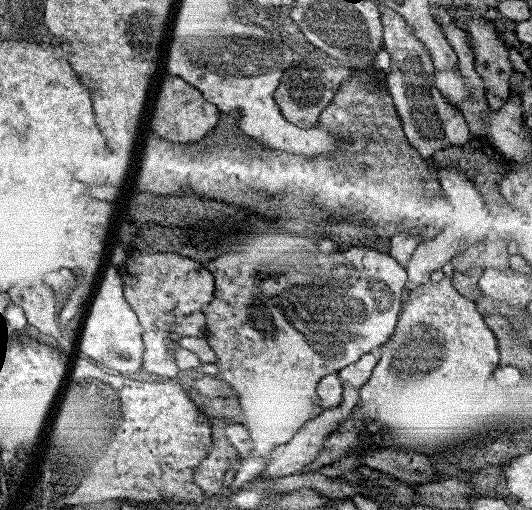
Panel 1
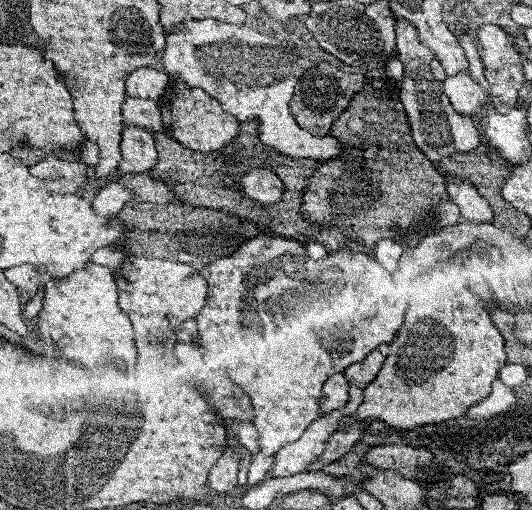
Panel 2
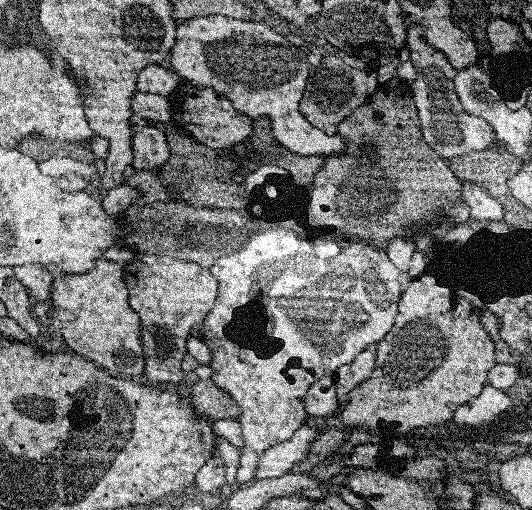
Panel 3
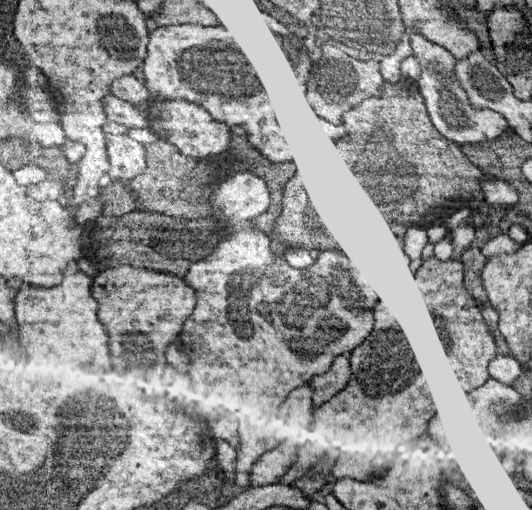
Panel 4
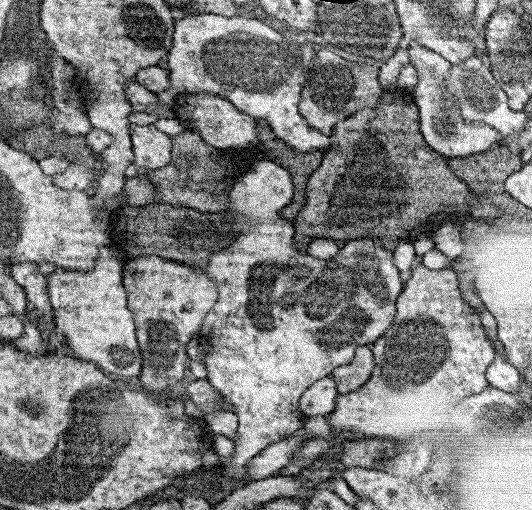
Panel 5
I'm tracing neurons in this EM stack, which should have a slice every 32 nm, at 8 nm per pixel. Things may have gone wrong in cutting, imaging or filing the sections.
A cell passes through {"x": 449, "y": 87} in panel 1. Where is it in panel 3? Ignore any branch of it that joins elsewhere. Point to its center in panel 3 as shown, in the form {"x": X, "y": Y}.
{"x": 480, "y": 95}

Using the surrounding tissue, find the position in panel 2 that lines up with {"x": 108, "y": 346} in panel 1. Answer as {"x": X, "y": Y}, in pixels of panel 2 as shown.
{"x": 103, "y": 354}

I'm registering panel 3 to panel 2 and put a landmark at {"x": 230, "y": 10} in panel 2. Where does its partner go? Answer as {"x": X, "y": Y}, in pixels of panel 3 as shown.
{"x": 241, "y": 8}

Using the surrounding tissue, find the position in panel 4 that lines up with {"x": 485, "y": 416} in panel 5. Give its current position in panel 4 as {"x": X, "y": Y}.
{"x": 490, "y": 409}

